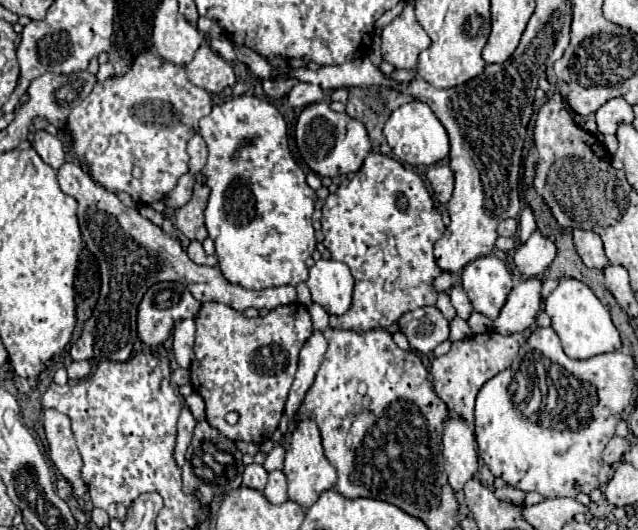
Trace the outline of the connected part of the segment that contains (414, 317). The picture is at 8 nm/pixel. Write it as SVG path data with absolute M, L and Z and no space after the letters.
M422 306L410 310L398 320L398 326L400 332L408 338L410 348L422 354L432 352L440 342L448 338L450 332L448 320L436 306Z

